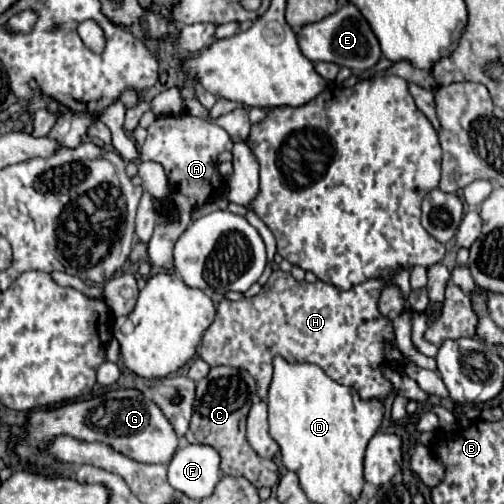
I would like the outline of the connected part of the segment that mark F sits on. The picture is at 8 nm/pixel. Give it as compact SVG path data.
M187 444L169 462L169 484L193 500L209 498L221 480L221 456L205 444Z

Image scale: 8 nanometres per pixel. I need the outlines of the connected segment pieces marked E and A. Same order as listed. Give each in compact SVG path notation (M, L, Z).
M345 4L335 14L323 18L321 22L307 24L299 30L299 48L311 62L333 62L337 66L345 66L353 70L355 74L361 74L365 70L375 68L375 64L381 60L381 48L379 42L369 28L367 20L361 16L361 12L353 4Z
M191 114L159 116L147 128L147 140L141 146L141 160L153 160L163 164L171 186L165 224L155 226L155 232L149 240L149 260L153 266L159 266L163 270L173 268L173 246L189 226L191 212L201 208L211 198L221 196L225 192L225 186L223 186L225 182L217 170L217 154L231 148L233 148L233 142L229 140L223 128L203 118L195 118Z

